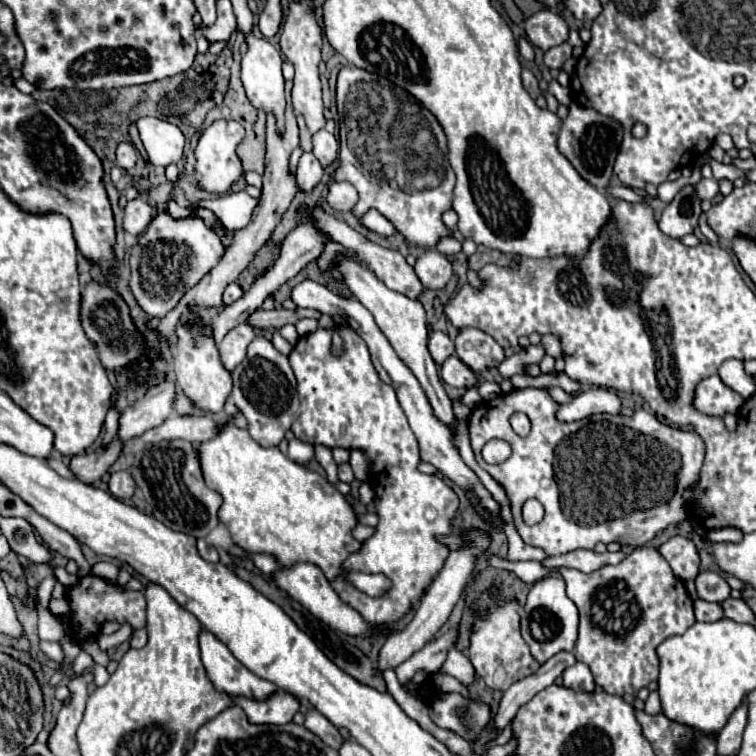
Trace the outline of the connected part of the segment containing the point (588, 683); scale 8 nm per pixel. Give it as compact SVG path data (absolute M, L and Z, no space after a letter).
M576 662L574 666L564 670L564 686L572 688L572 690L584 690L584 692L592 692L596 688L594 678L590 668L584 662Z

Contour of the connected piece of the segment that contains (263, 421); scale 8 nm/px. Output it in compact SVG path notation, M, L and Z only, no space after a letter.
M256 336L248 346L248 356L236 370L232 372L234 390L232 400L238 410L248 420L248 432L260 446L278 446L284 440L284 434L290 430L296 412L300 408L298 392L296 392L296 378L288 364L288 356L280 354L272 340L264 336Z

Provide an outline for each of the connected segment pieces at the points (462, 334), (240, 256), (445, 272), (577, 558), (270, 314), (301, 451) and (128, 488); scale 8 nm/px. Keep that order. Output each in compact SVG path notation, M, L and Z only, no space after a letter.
M474 328L460 330L454 344L458 358L472 372L494 368L504 360L504 348L482 330L474 330Z
M292 80L286 82L286 100L288 100L288 106L284 110L284 130L280 132L278 130L278 124L276 124L276 116L270 114L268 116L268 124L266 124L266 168L264 168L264 188L262 188L262 196L260 196L260 202L252 214L252 220L250 224L244 228L244 230L238 230L234 232L234 246L230 246L230 250L224 252L224 258L222 262L210 270L210 274L206 274L206 278L202 278L202 282L198 282L198 286L190 288L184 298L178 302L178 306L166 314L158 326L158 334L160 338L168 344L168 346L174 346L178 342L178 336L176 336L176 324L180 322L180 314L184 312L184 308L190 308L190 306L204 306L204 308L220 308L222 306L222 292L224 288L234 282L238 278L238 274L254 260L254 256L260 252L262 246L268 244L274 228L280 224L282 216L286 214L286 210L290 208L290 202L296 194L296 180L294 180L294 174L290 172L290 154L294 148L300 146L300 128L298 128L298 122L296 122L296 114L294 114L294 108L292 108L292 102L290 102L290 92L292 92Z
M430 248L418 256L414 270L416 270L416 276L420 278L420 282L424 284L424 288L430 288L430 290L444 288L448 284L448 280L454 276L450 260L434 248Z
M574 550L562 556L548 556L542 560L542 564L548 568L566 566L566 568L576 568L580 572L594 572L606 564L618 564L622 558L624 558L624 552L596 554L594 550Z
M298 308L296 312L292 310L254 310L246 318L246 322L252 328L282 328L284 324L296 324L296 320L304 316L320 318L316 310L306 310L306 308Z
M290 440L290 450L288 450L288 456L298 462L298 464L306 464L314 458L314 446L312 444L306 444L302 440Z
M112 472L108 486L110 494L114 494L118 500L130 500L136 490L136 482L128 472Z

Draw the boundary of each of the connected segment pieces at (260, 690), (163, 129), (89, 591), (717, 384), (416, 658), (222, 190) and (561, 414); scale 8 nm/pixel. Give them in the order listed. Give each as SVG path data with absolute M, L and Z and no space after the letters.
M204 626L200 630L200 652L206 674L218 692L262 700L278 690L272 682L256 676L244 664L240 664L228 646Z
M140 118L136 126L140 130L140 138L148 152L148 158L154 166L176 164L182 158L184 134L178 130L178 126L162 122L158 118Z
M100 576L80 578L80 584L72 586L68 590L68 598L72 602L72 612L70 612L68 618L70 618L70 624L74 626L74 630L80 638L94 636L106 620L116 620L120 624L130 622L134 630L146 626L146 598L144 598L144 592L122 590L120 586L108 584Z
M718 374L704 378L694 392L694 400L692 406L694 410L708 414L708 416L718 416L724 418L724 414L736 414L738 408L742 406L742 398L738 394L734 394L734 390L730 390L728 386L722 384L722 380L718 378Z
M452 628L446 634L442 634L440 638L428 642L422 650L418 650L416 654L412 654L406 662L402 662L396 668L396 676L398 676L400 684L406 684L420 670L426 672L426 674L432 674L432 672L440 670L442 662L446 660L446 650L452 644L456 644L456 636L458 636L458 630Z
M216 120L212 122L198 138L194 156L196 156L196 186L200 190L206 190L210 194L228 194L232 190L232 186L242 178L244 168L242 168L242 160L236 154L236 146L244 140L246 130L240 122L236 120Z
M592 388L578 392L570 404L562 404L558 410L558 418L564 422L572 422L600 412L620 414L620 408L622 408L622 398L614 390Z

